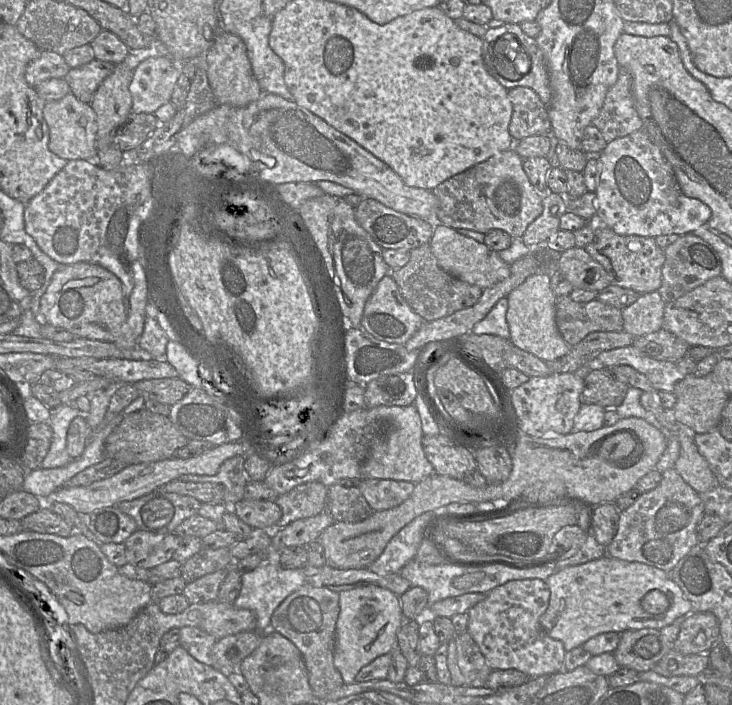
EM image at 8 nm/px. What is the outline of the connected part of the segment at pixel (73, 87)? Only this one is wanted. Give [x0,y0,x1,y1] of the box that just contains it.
[64,59,114,104]

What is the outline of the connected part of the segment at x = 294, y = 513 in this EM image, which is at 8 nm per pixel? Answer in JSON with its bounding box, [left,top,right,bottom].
[275,481,328,528]

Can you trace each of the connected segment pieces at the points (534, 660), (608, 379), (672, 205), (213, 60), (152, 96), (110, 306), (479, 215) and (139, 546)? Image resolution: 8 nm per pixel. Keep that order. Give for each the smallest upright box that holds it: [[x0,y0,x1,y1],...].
[[467,579,566,678],[582,367,629,409],[595,129,711,236],[205,32,262,107],[129,56,180,114],[40,262,126,342],[431,149,543,238],[124,529,182,569]]

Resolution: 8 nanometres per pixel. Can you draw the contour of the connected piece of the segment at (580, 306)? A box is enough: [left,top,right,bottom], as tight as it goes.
[556,295,623,347]

